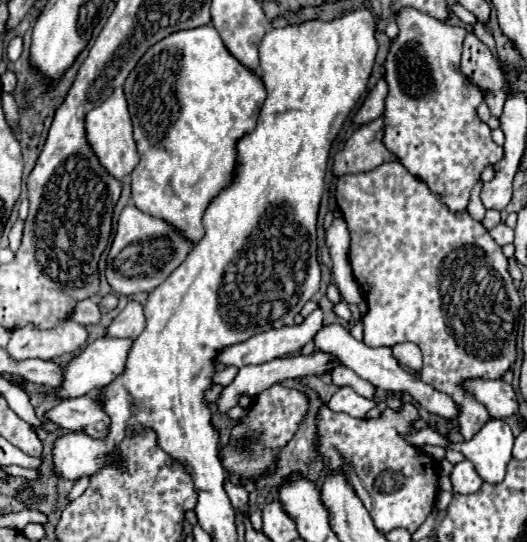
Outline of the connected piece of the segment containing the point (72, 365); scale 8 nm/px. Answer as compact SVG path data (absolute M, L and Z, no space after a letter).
M96 339L88 343L76 357L72 357L62 367L62 385L52 393L58 399L76 399L82 395L94 393L98 387L108 385L120 371L124 371L124 359L128 357L128 347L132 347L132 339Z

